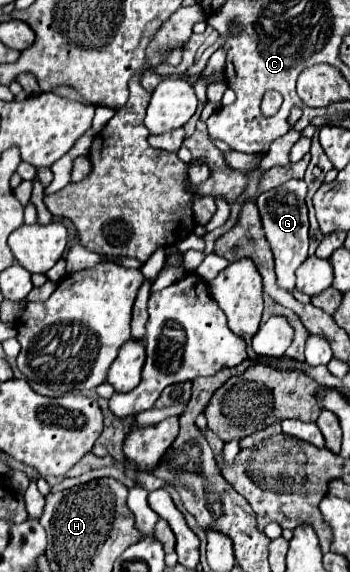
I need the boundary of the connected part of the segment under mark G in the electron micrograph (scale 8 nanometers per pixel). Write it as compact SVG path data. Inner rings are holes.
M290 179L290 181L282 183L280 187L274 187L266 193L262 193L256 199L260 217L262 217L262 225L264 225L264 233L272 247L272 253L274 253L278 285L282 289L286 289L288 293L292 293L296 287L294 271L308 257L308 241L310 239L308 239L308 211L306 211L304 197L306 197L306 183L302 179Z

